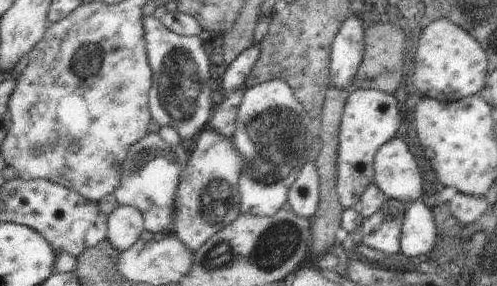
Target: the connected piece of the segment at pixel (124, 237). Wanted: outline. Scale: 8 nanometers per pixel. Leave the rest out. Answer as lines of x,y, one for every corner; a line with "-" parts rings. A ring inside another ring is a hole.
119,204
107,216
107,238
116,249
126,251
142,235
143,220
138,208

